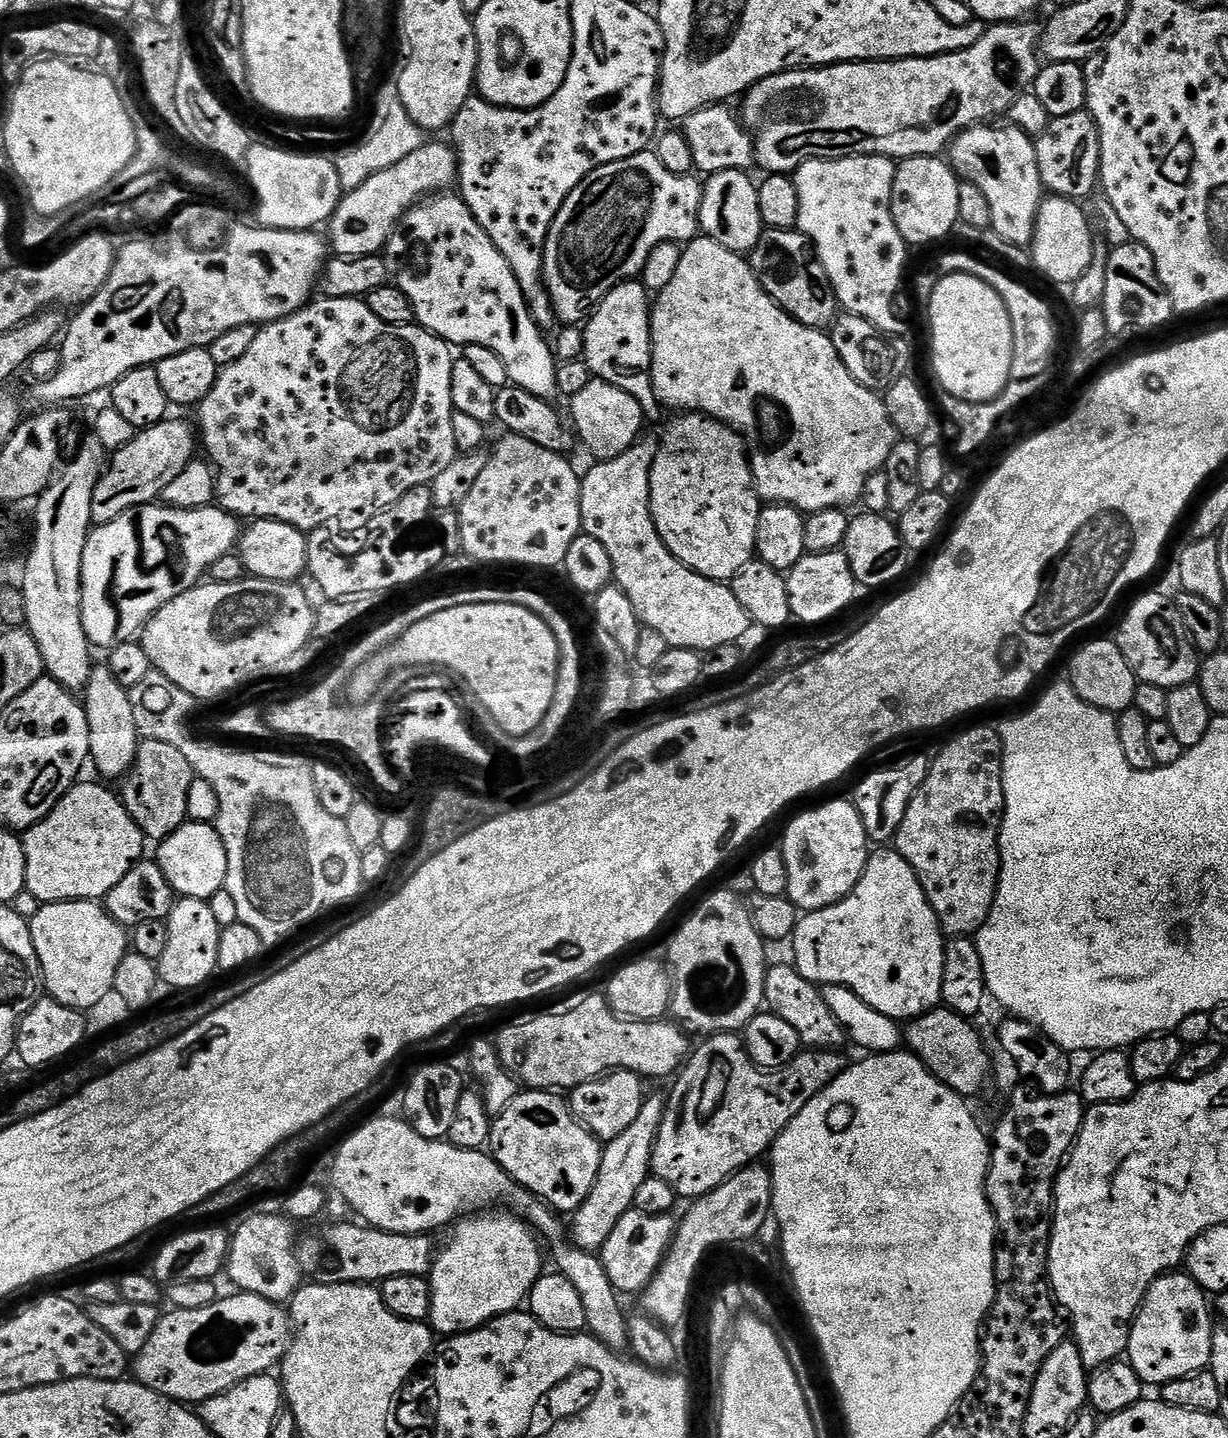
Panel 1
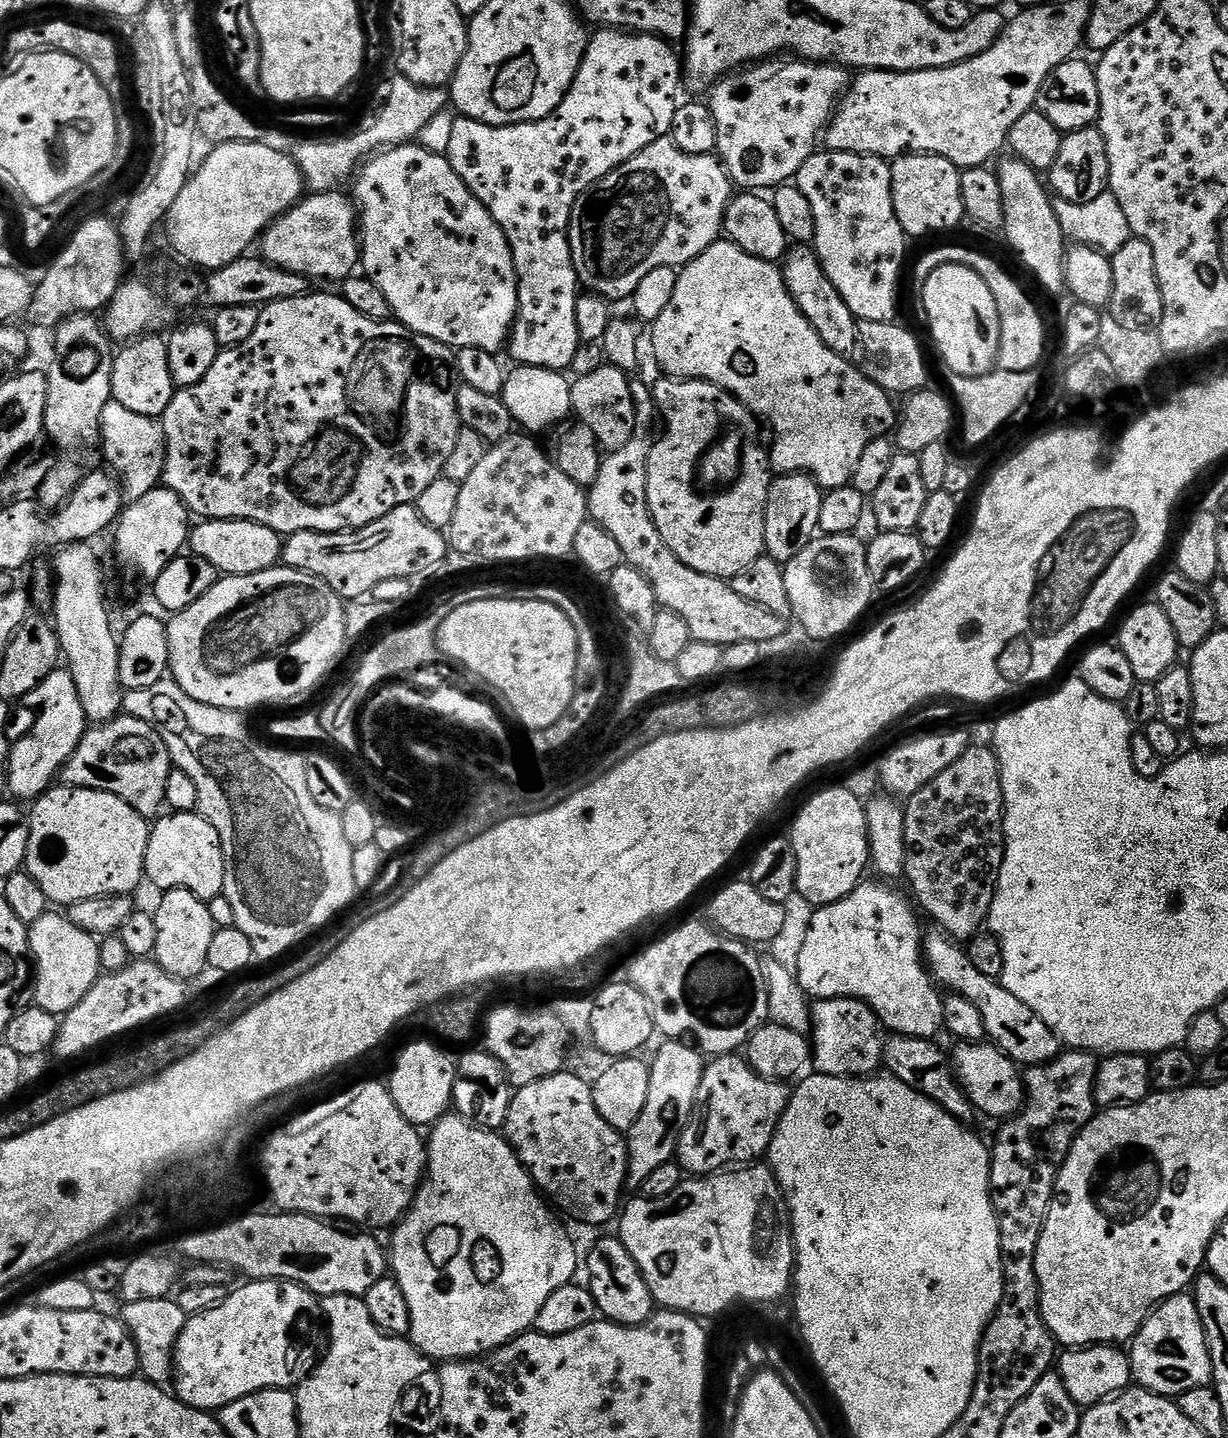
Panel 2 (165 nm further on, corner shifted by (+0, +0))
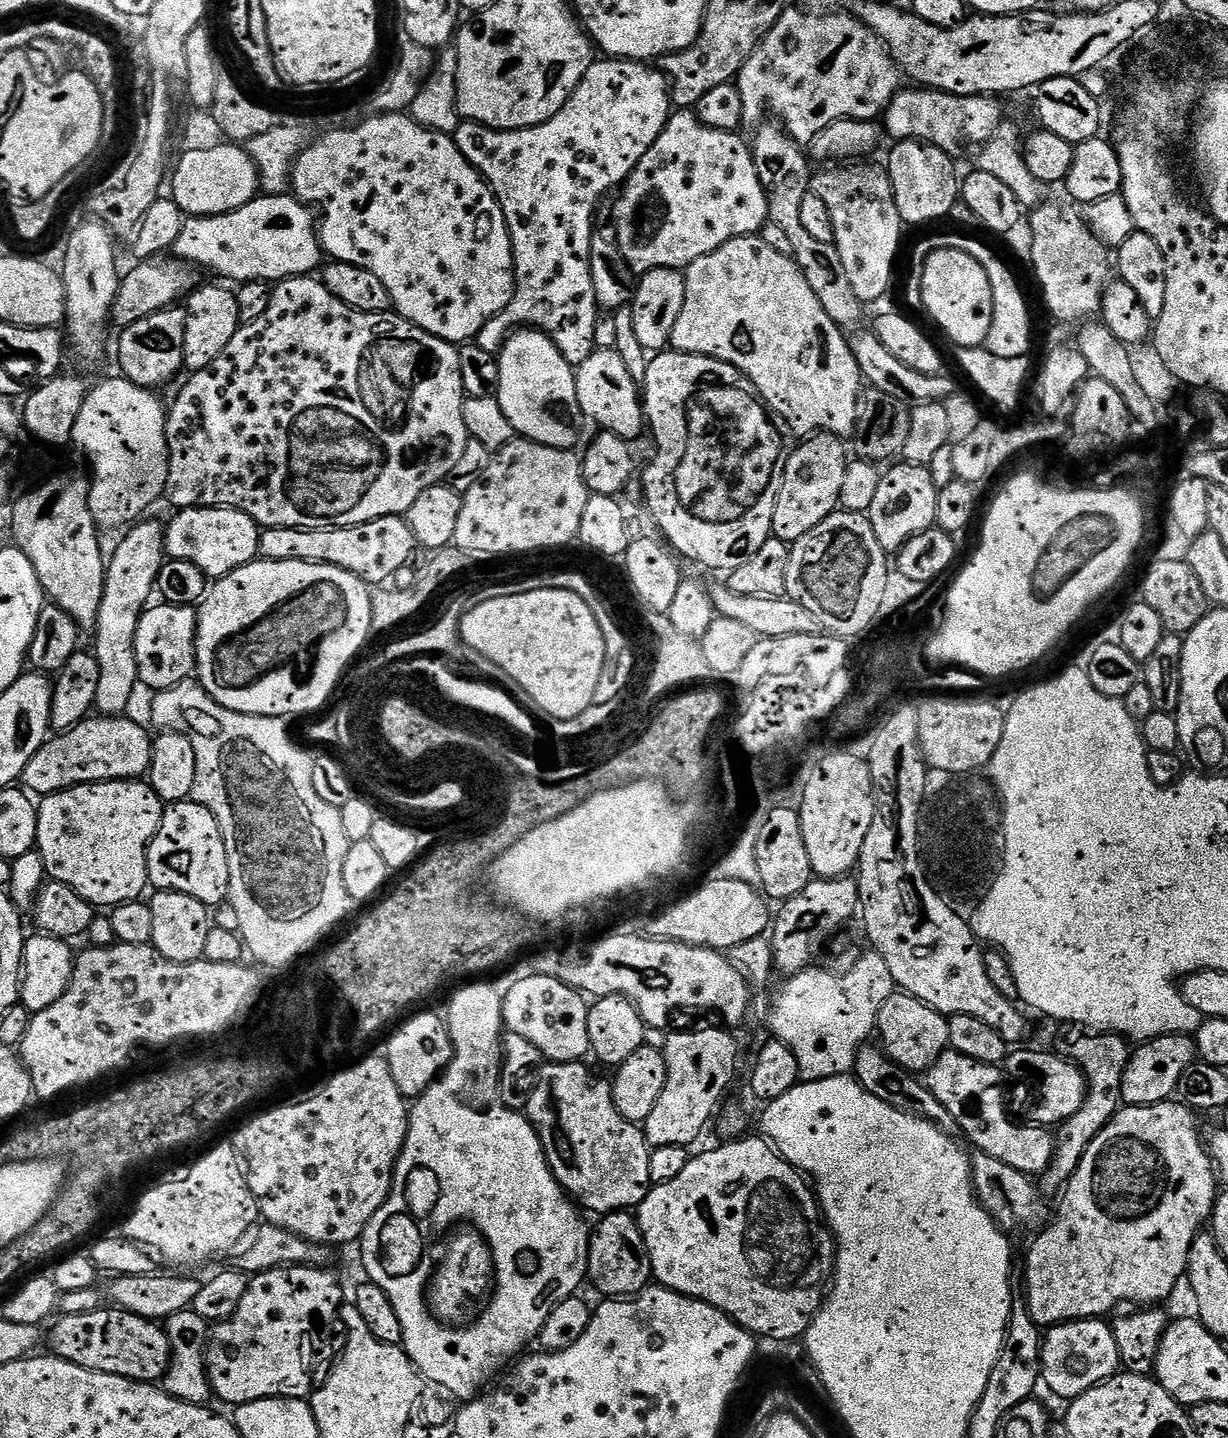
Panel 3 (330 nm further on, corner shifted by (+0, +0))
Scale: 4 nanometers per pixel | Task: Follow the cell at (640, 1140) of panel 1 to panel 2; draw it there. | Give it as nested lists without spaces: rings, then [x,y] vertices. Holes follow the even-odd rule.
[[[669,1038],[651,1057],[650,1094],[646,1097],[646,1110],[638,1114],[638,1122],[634,1122],[634,1126],[626,1134],[627,1183],[631,1187],[633,1184],[636,1190],[643,1189],[646,1178],[650,1178],[650,1174],[654,1174],[658,1166],[673,1163],[682,1134],[688,1129],[688,1122],[692,1118],[696,1091],[702,1082],[705,1063],[705,1057],[691,1043],[681,1042],[676,1038]]]

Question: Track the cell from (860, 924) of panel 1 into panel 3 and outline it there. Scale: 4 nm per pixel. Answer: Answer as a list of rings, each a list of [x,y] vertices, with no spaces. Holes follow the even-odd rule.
[[[894,994],[882,1006],[876,1019],[882,1051],[898,1066],[913,1074],[923,1074],[944,1052],[949,1051],[948,1020],[940,1012],[907,994]]]

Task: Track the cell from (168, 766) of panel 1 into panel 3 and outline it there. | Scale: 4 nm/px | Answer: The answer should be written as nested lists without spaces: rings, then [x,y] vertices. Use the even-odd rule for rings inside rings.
[[[93,715],[85,718],[73,728],[53,735],[26,762],[26,770],[22,777],[22,784],[29,793],[37,797],[53,796],[55,792],[65,792],[67,788],[76,788],[80,784],[101,784],[111,780],[138,780],[147,777],[148,767],[152,761],[153,737],[148,736],[149,729],[136,725],[122,716]]]

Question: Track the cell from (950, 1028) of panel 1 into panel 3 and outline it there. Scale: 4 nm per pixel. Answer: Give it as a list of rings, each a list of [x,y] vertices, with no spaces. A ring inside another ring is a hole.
[[[1020,1046],[1009,1051],[1006,1061],[1006,1076],[1009,1081],[1017,1080],[1020,1084],[1025,1084],[1028,1088],[1036,1091],[1036,1096],[1040,1101],[1036,1104],[1036,1116],[1041,1125],[1059,1126],[1078,1110],[1082,1110],[1082,1102],[1088,1093],[1088,1084],[1084,1080],[1084,1072],[1077,1064],[1071,1060],[1057,1054],[1055,1051],[1044,1053],[1035,1052],[1029,1046]]]

